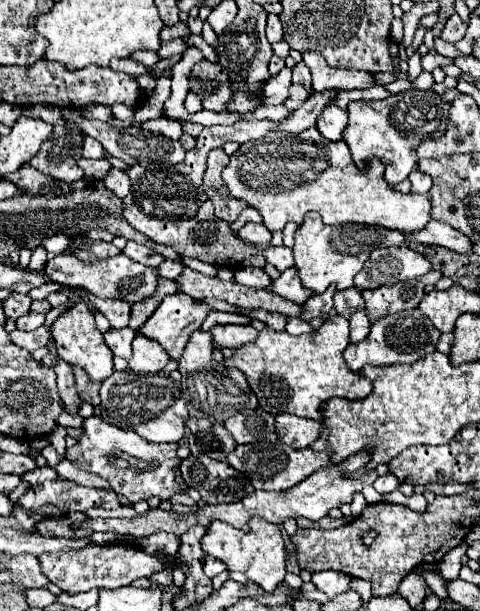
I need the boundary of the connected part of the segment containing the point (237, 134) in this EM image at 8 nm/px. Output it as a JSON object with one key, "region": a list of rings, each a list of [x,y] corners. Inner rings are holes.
{"region":[[[333,90],[327,92],[315,92],[311,94],[303,106],[295,112],[291,112],[283,122],[271,122],[271,120],[241,120],[231,126],[209,126],[203,128],[201,134],[197,136],[195,148],[191,148],[181,164],[167,166],[167,164],[137,164],[129,166],[127,176],[131,180],[131,192],[123,198],[123,216],[125,220],[139,232],[143,232],[147,238],[151,238],[157,244],[171,246],[175,252],[187,256],[187,258],[197,258],[201,262],[213,264],[213,266],[227,266],[227,268],[237,268],[243,266],[265,266],[265,258],[261,254],[261,248],[237,238],[227,222],[221,222],[213,214],[213,206],[209,198],[205,198],[203,192],[203,172],[205,172],[205,158],[207,152],[213,148],[221,148],[225,142],[237,142],[245,144],[249,140],[259,140],[267,136],[271,130],[279,132],[289,132],[289,134],[299,134],[317,122],[317,114],[329,106],[329,100],[333,96]]]}

